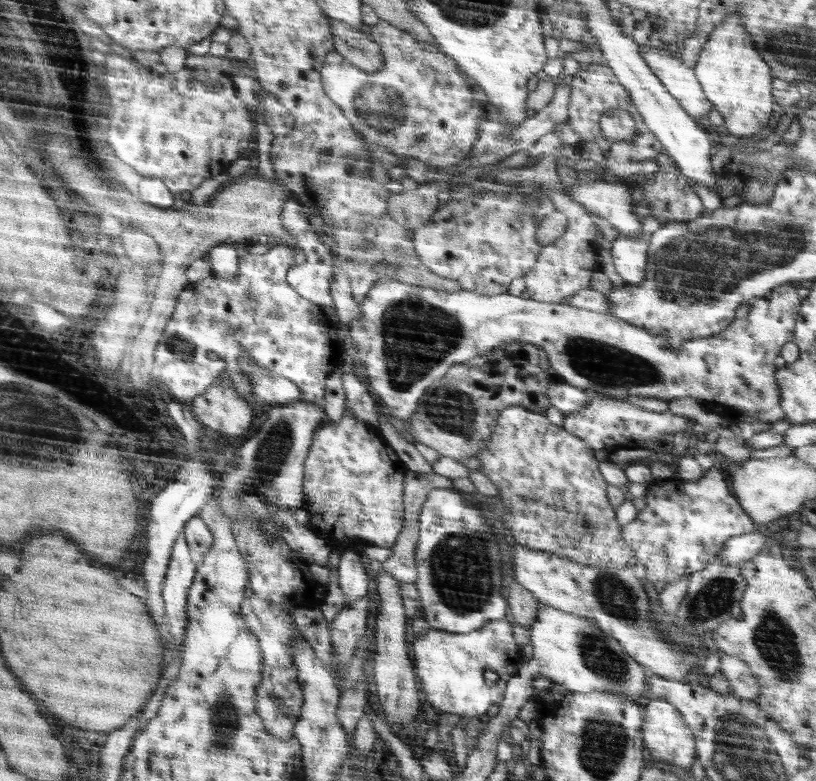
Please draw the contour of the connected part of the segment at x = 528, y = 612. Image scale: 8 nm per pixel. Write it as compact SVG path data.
M510 582L507 601L511 605L509 616L529 630L536 620L537 610L542 605L534 593L517 582Z

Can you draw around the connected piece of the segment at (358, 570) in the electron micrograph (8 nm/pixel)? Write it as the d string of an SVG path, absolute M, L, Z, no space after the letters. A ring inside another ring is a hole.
M354 549L342 552L337 569L340 588L345 598L345 606L341 610L348 608L351 602L362 598L368 592L368 577L364 564L361 554Z

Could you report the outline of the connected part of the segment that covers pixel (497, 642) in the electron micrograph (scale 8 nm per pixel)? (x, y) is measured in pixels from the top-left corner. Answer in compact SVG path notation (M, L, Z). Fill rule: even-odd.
M503 618L487 622L482 629L471 633L449 633L440 629L428 629L423 633L412 634L412 654L415 657L416 674L420 677L420 686L424 690L425 700L430 706L466 718L475 719L477 715L488 712L488 708L502 700L504 688L507 688L506 680L511 680L518 670L518 664L522 664L520 648L514 642L512 636L512 624Z

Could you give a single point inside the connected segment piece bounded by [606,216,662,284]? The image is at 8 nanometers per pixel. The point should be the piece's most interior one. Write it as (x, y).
(630, 254)

